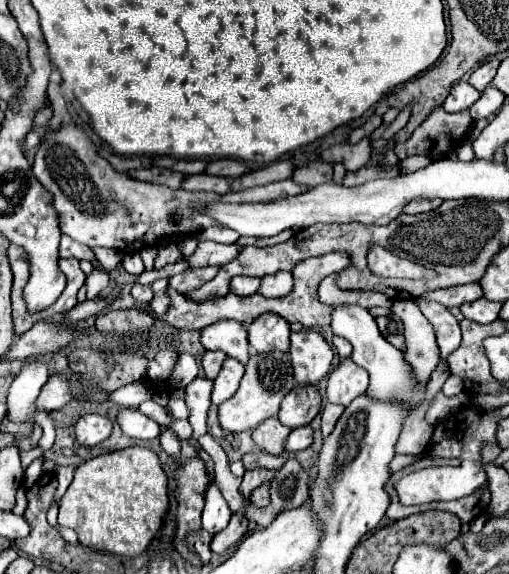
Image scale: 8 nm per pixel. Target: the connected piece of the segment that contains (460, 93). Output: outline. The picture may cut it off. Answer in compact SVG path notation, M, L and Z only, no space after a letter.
M459 81L453 85L449 97L445 99L443 107L449 111L449 113L455 113L455 111L463 111L463 109L469 109L475 101L479 99L479 91L469 85L467 81Z

